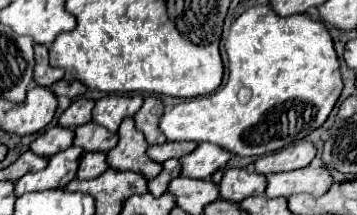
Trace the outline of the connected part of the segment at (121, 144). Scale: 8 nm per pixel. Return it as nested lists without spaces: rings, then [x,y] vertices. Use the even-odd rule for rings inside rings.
[[[124,119],[118,129],[118,145],[106,153],[108,167],[120,171],[134,171],[148,181],[154,179],[162,171],[162,165],[146,157],[146,147],[148,143],[134,127],[134,121]]]

